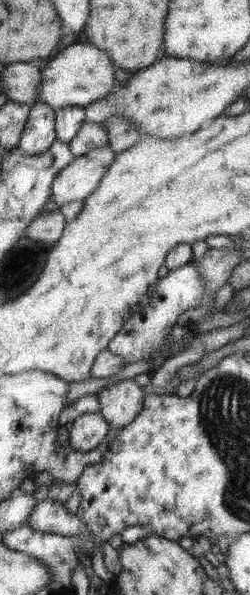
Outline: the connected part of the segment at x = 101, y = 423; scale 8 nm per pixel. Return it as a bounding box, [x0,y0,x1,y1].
[70,413,112,452]

